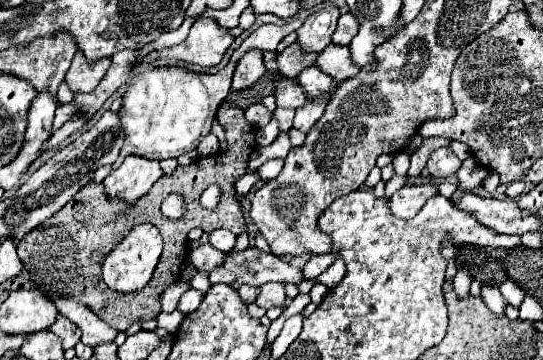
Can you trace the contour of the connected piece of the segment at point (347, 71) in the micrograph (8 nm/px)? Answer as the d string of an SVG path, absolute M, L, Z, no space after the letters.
M330 43L320 55L318 55L318 61L316 65L328 73L332 79L350 79L358 73L358 67L352 65L352 59L350 59L350 49L348 47L342 47L342 45L334 45Z

